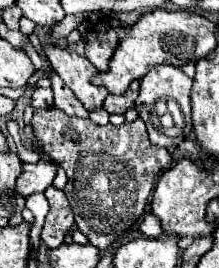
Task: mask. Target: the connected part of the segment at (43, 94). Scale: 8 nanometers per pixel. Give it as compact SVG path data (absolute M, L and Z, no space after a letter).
M36 89L32 93L32 103L30 103L34 109L40 109L40 107L52 107L54 101L52 101L52 89Z

